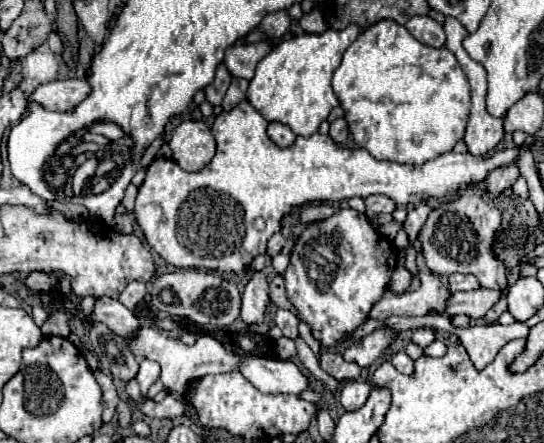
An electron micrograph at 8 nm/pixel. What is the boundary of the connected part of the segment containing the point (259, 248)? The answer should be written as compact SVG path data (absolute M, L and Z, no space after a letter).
M242 100L230 112L222 112L216 116L212 124L212 134L216 138L216 156L202 170L184 172L174 160L166 160L166 158L156 158L148 166L146 180L138 188L134 216L144 232L146 242L166 262L174 264L176 268L244 272L258 254L266 252L266 242L272 234L280 230L282 218L308 202L348 200L354 196L366 198L372 194L384 194L392 198L396 206L410 206L430 196L434 198L446 196L468 184L480 184L482 180L488 178L488 174L496 166L518 160L522 152L522 146L496 152L490 158L474 158L468 152L464 154L446 152L434 160L424 162L422 166L412 166L412 164L376 160L368 150L362 148L352 148L352 150L340 148L330 136L318 132L308 138L298 136L294 144L280 148L268 138L266 128L268 128L268 120L258 110L254 110L248 100Z

